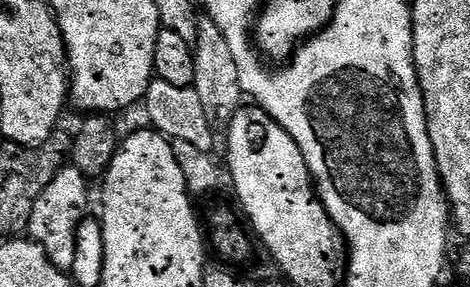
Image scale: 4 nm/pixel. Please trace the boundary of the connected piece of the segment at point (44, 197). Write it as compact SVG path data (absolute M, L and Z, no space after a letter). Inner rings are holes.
M65 167L58 175L54 175L50 187L38 195L30 211L27 236L43 247L54 267L65 271L71 270L74 263L76 232L80 222L85 220L87 213L84 212L88 209L88 185L89 178L83 177L74 167Z

